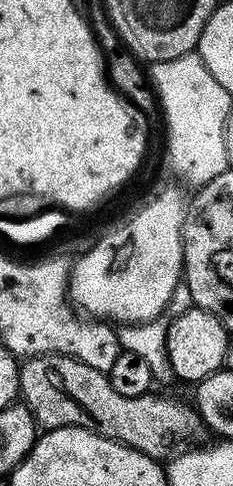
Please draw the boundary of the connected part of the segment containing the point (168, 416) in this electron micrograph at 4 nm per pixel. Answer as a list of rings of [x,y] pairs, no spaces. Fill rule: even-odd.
[[[53,354],[27,357],[20,366],[20,395],[41,429],[85,428],[161,462],[184,452],[189,446],[203,441],[200,439],[206,436],[204,421],[191,403],[183,404],[180,400],[171,400],[168,396],[154,396],[155,394],[140,397],[118,394],[105,373],[86,366],[86,362],[75,360],[73,356]]]

